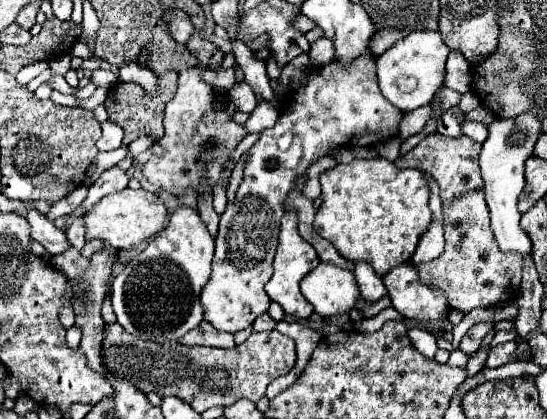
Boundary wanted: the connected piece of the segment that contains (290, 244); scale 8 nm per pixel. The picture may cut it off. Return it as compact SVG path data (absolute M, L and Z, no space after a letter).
M287 211L285 217L281 219L281 233L279 233L279 245L277 245L277 255L275 255L275 273L273 277L265 283L267 295L277 301L285 313L295 315L295 317L309 317L313 313L313 307L307 303L307 299L299 291L299 281L313 271L319 265L319 255L317 251L299 235L297 231L297 213Z

